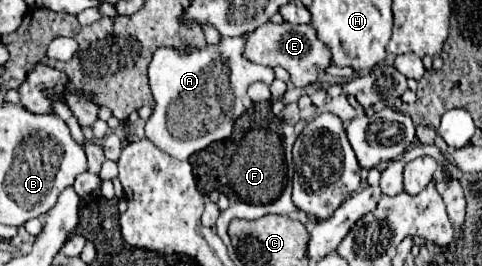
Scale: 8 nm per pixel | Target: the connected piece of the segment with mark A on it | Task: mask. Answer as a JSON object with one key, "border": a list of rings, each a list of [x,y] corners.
{"border":[[[245,35],[221,37],[217,45],[205,45],[203,49],[157,49],[149,65],[149,87],[155,107],[145,125],[147,139],[179,161],[187,161],[193,153],[207,149],[211,143],[227,139],[233,133],[235,121],[245,111],[241,99],[245,97],[247,87],[253,81],[271,85],[275,79],[271,67],[253,65],[243,51]]]}

